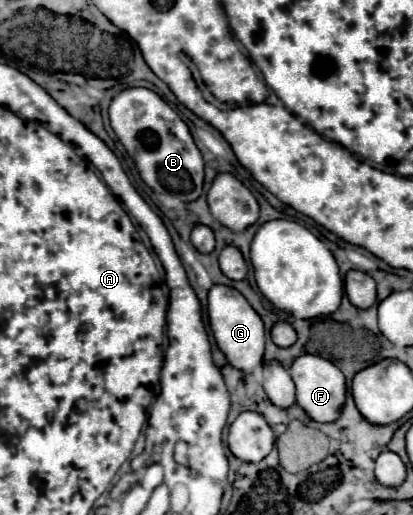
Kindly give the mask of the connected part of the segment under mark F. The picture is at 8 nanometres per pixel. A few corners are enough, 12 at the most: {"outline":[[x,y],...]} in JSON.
{"outline":[[320,356],[290,366],[296,404],[334,422],[346,402],[344,374]]}

